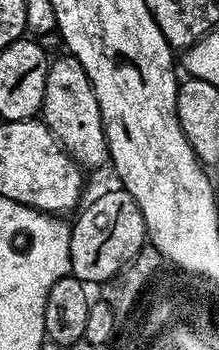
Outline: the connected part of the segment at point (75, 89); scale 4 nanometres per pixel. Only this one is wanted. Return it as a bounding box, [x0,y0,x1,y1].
[42,55,109,170]

